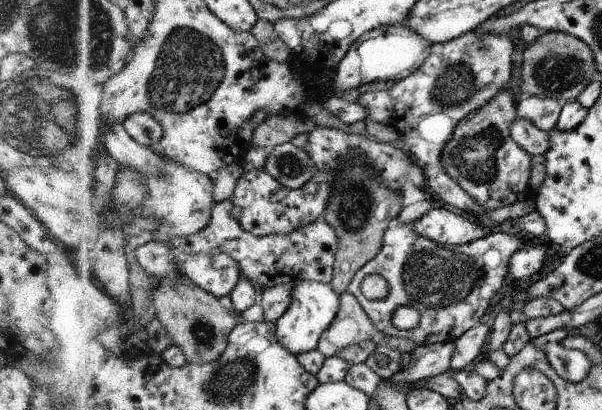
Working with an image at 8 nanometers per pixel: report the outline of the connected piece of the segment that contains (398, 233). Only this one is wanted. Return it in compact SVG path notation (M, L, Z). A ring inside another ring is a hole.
M396 218L396 220L392 220L386 236L383 237L380 252L355 274L355 278L350 284L350 292L358 299L360 306L376 325L376 328L385 335L406 337L418 345L454 343L464 332L481 324L480 318L484 316L486 308L490 306L490 300L498 294L498 290L504 284L506 266L509 266L508 258L513 256L512 252L518 252L518 248L522 248L526 243L514 234L500 231L486 234L486 236L465 245L443 245L419 235L415 231L413 223L403 225ZM374 273L380 274L386 279L389 291L383 299L368 301L360 291L360 283L368 274ZM404 305L413 306L421 316L418 326L409 331L402 330L394 324L395 310Z

